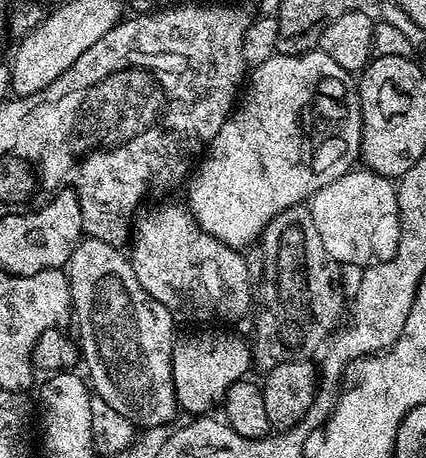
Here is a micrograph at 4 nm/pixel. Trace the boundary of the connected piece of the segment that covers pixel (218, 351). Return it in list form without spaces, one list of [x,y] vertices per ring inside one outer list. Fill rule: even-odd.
[[[191,332],[188,336],[180,335],[171,351],[171,365],[173,366],[173,384],[175,397],[180,409],[185,413],[207,414],[212,411],[214,404],[222,405],[226,398],[227,388],[248,375],[247,371],[253,368],[253,348],[239,336],[231,332]]]

